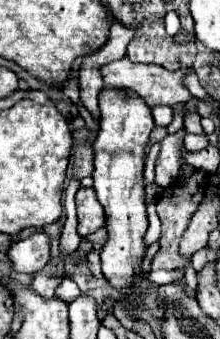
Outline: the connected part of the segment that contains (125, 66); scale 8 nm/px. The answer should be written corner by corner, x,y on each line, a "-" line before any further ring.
127,57
119,59
119,61
111,61
107,65
101,67
101,75
105,81
105,87
121,87
121,89
131,89
133,93
137,93
149,107
157,107
157,105
177,105
183,101
191,99
191,93
183,87
181,77
183,77
183,69
179,71
169,71
161,65
149,65
149,63
133,63

